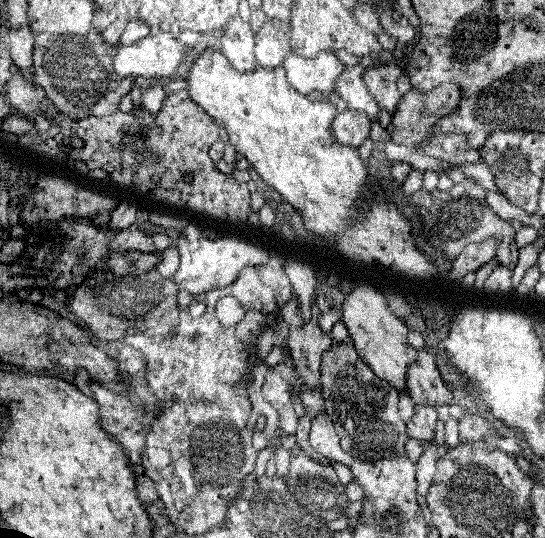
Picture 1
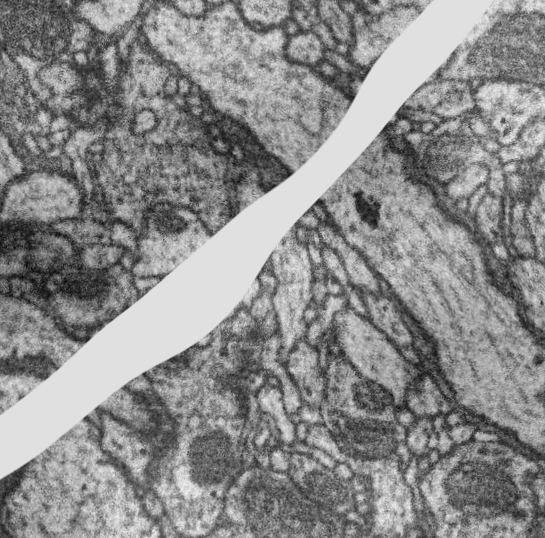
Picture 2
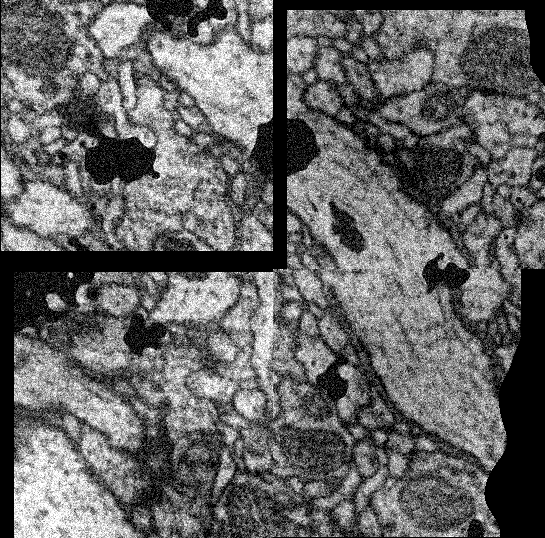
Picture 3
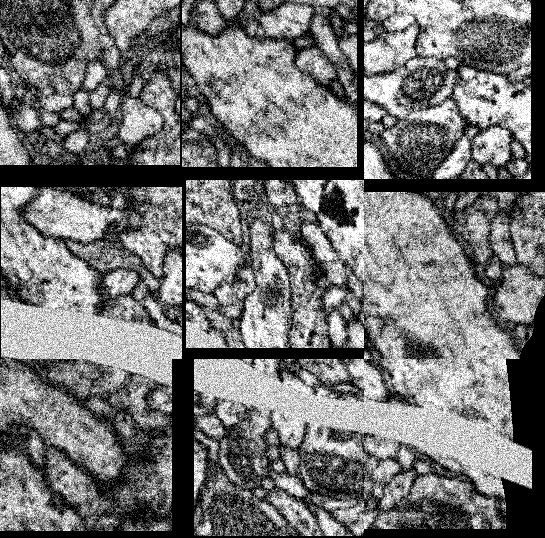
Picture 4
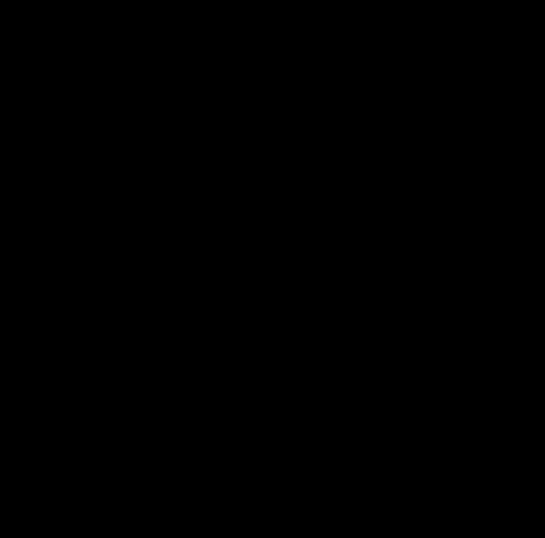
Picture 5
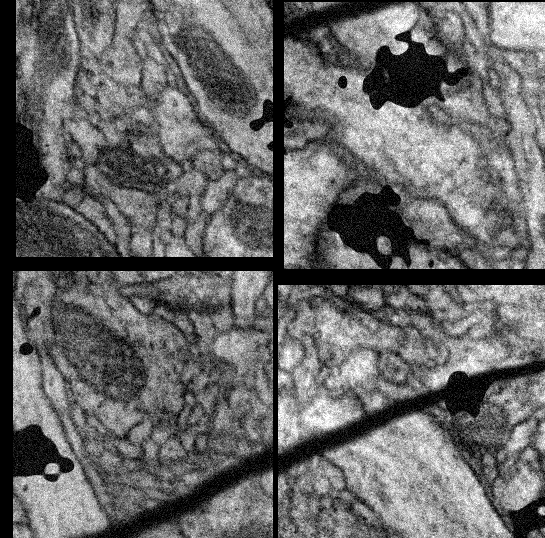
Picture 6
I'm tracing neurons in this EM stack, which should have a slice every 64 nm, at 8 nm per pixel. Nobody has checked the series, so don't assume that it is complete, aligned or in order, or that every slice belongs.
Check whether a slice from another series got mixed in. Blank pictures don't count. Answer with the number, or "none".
none

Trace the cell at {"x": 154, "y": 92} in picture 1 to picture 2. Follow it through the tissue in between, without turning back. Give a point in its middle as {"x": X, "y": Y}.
{"x": 112, "y": 70}

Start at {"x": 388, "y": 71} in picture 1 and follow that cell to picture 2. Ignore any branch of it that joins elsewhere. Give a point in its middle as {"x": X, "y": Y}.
{"x": 330, "y": 9}

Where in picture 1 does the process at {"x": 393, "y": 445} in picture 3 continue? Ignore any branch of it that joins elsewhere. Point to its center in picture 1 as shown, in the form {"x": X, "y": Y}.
{"x": 472, "y": 427}

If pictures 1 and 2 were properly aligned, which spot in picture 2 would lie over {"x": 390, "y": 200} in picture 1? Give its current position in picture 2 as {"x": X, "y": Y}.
{"x": 378, "y": 144}

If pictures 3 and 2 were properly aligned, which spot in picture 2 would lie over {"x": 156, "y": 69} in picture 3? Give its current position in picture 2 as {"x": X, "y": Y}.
{"x": 157, "y": 51}

